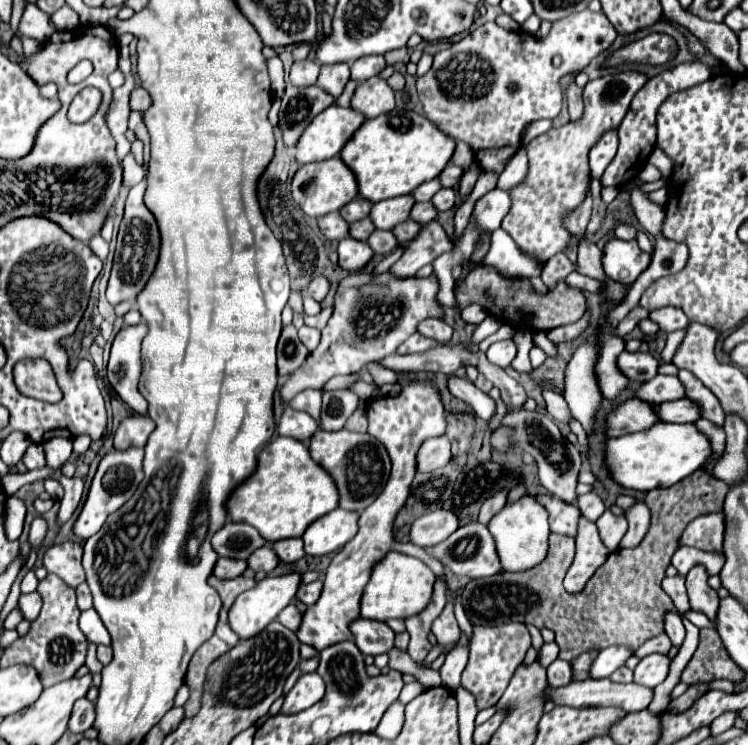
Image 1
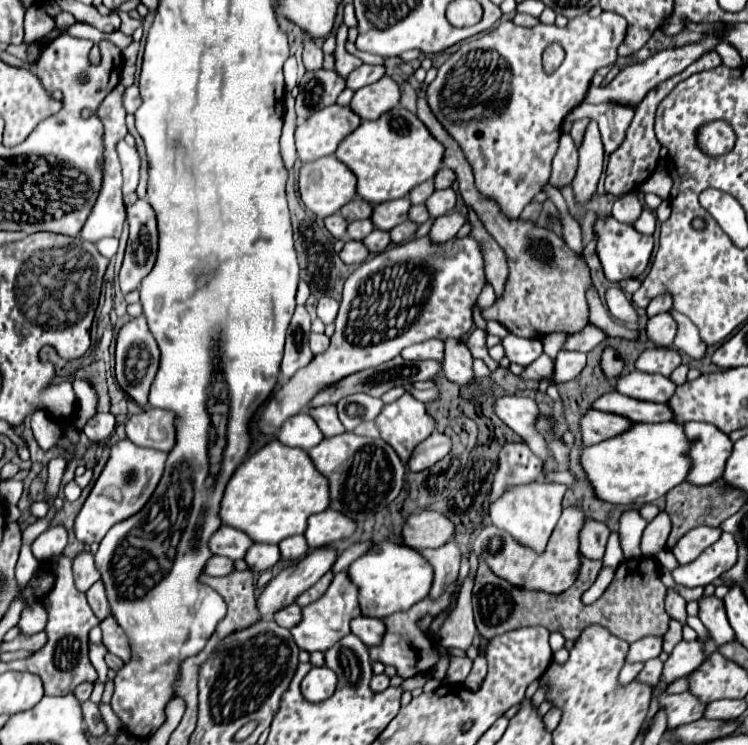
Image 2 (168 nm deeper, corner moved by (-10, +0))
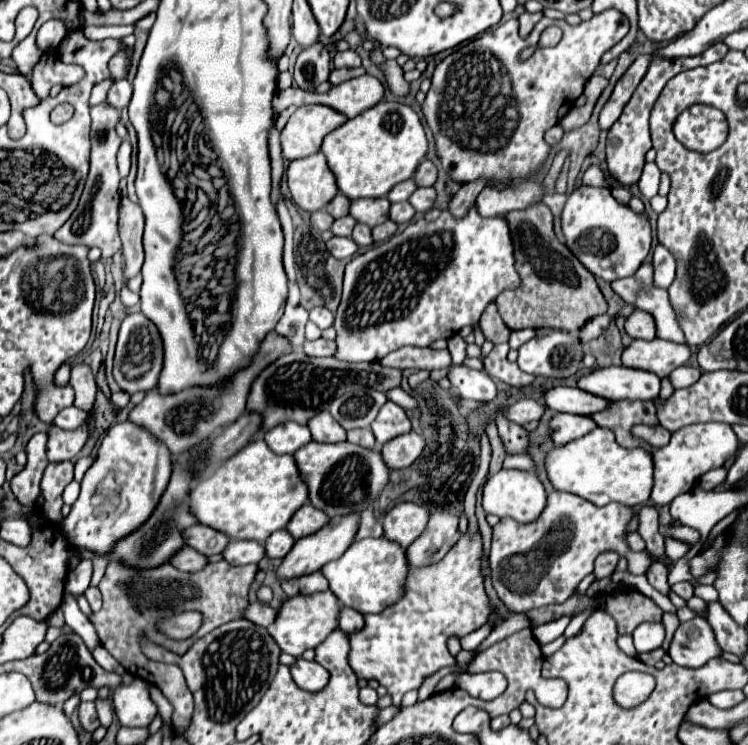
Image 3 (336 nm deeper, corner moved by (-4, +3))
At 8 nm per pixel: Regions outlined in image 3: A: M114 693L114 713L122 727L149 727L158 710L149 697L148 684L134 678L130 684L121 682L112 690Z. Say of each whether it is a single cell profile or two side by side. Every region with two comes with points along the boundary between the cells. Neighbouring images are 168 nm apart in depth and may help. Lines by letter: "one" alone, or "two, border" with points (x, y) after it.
A: one

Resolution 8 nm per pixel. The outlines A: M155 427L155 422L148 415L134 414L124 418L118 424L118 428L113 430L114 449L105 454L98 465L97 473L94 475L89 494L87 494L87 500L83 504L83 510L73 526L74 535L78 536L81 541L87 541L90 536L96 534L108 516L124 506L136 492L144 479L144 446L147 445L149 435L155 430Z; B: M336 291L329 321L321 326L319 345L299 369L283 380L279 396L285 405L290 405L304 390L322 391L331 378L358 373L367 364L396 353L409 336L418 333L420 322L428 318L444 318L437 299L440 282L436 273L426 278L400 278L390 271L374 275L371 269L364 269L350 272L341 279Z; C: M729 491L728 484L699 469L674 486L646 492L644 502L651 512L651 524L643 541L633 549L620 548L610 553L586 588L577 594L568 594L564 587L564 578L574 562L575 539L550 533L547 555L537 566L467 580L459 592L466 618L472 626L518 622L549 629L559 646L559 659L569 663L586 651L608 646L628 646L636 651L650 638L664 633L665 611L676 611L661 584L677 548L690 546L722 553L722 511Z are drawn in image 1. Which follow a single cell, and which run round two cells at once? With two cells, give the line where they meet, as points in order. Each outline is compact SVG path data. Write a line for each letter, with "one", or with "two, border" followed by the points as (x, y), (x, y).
A: two, border (143, 447), (132, 446), (126, 449), (114, 449)
B: one
C: two, border (721, 511), (705, 513), (695, 517), (680, 533), (677, 539), (678, 546)

